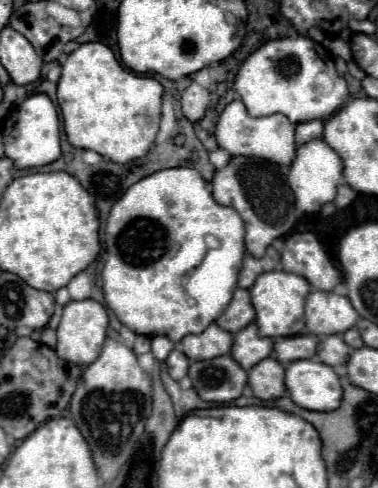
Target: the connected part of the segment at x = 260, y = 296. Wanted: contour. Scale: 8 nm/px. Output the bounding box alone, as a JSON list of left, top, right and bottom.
[250,272,310,338]

